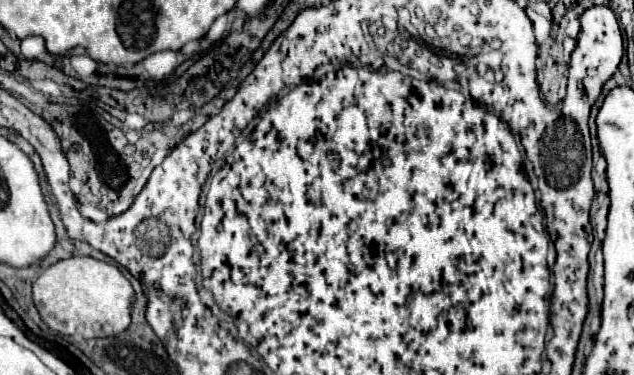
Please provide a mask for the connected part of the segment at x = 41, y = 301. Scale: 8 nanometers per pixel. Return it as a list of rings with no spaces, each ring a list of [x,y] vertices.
[[[74,256],[68,260],[60,260],[46,268],[34,282],[32,286],[32,296],[34,304],[42,316],[42,322],[60,334],[72,336],[80,334],[82,338],[106,338],[106,336],[116,336],[124,332],[130,326],[130,308],[132,308],[132,296],[134,288],[132,284],[122,276],[122,272],[106,262],[94,260],[90,256]]]

